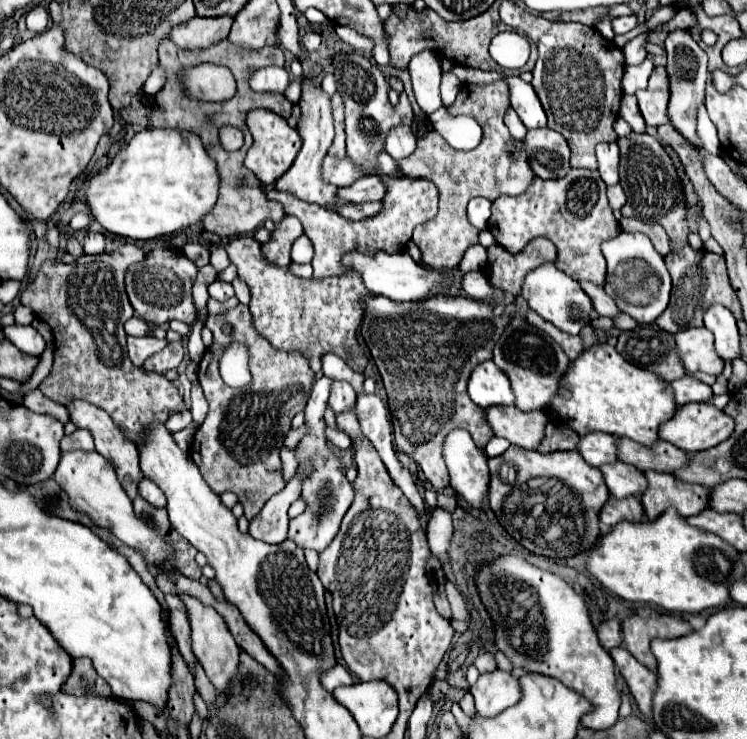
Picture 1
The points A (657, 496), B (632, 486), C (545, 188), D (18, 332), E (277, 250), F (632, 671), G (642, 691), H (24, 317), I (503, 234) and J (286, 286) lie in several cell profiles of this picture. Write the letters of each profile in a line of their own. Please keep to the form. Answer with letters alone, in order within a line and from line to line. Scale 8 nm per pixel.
A
B
C I
D
E
F G
H
J

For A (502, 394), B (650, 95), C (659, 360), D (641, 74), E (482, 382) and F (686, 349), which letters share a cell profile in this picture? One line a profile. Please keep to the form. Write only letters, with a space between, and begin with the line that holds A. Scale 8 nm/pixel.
A E
B
C
D
F

